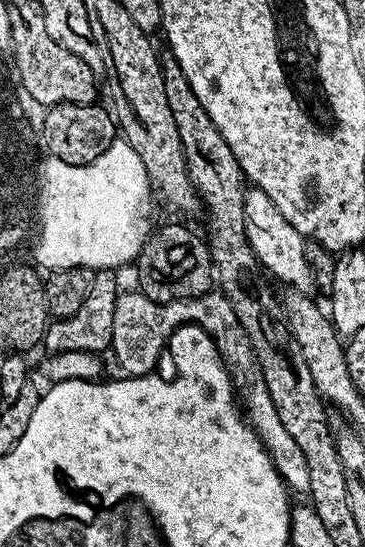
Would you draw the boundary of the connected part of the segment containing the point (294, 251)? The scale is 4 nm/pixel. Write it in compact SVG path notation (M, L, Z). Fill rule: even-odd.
M257 189L247 190L244 201L244 221L246 222L246 235L250 238L250 247L254 256L258 258L259 264L267 272L271 271L282 283L287 283L287 288L310 293L315 290L314 278L310 272L310 266L306 260L306 243L304 236L272 205L272 201L263 191Z

